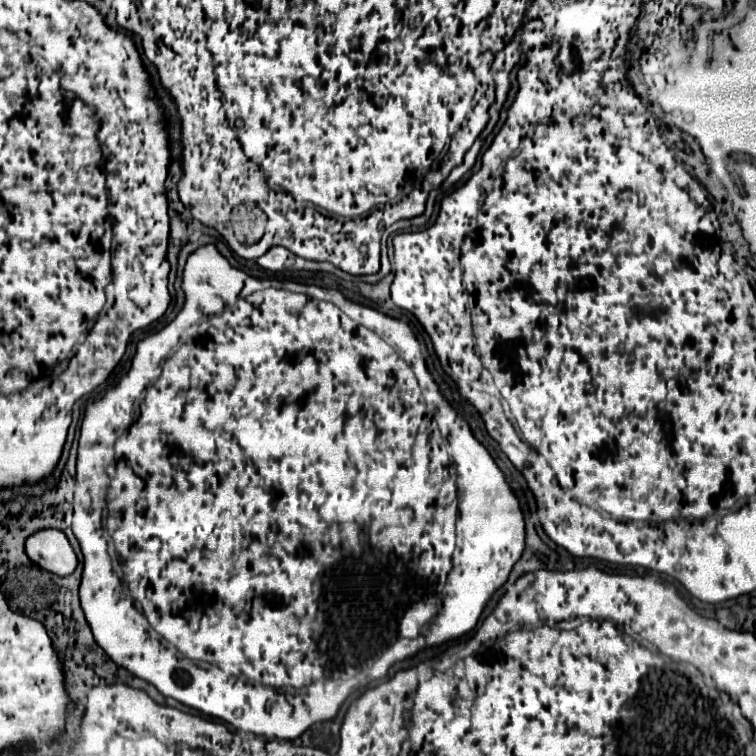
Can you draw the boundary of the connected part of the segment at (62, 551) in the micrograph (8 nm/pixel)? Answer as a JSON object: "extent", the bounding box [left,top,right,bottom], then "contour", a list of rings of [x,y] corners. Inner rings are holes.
{"extent":[26,530,78,576],"contour":[[[40,530],[26,540],[26,554],[32,562],[40,568],[56,574],[56,576],[70,576],[76,566],[78,558],[60,530]]]}

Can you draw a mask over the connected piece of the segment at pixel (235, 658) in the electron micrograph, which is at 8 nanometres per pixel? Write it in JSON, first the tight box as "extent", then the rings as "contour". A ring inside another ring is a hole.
{"extent":[72,244,524,740],"contour":[[[212,244],[188,256],[182,288],[186,292],[186,302],[180,314],[158,334],[138,342],[130,372],[118,386],[108,390],[100,402],[88,406],[80,428],[72,520],[72,530],[84,554],[80,600],[98,646],[116,664],[154,684],[164,696],[205,716],[224,720],[242,732],[294,740],[312,724],[332,720],[354,690],[386,676],[394,662],[416,654],[424,646],[442,644],[470,632],[488,598],[508,580],[514,562],[522,556],[524,516],[514,492],[488,450],[472,436],[468,424],[440,394],[424,361],[426,348],[418,342],[407,319],[395,319],[372,307],[354,303],[337,290],[299,284],[291,279],[252,278],[232,268]],[[106,508],[110,508],[106,530],[124,562],[122,580],[128,588],[122,586],[120,576],[112,570],[108,536],[102,530]],[[458,516],[462,520],[462,546],[456,558]],[[408,616],[418,616],[418,626],[414,622],[404,622]],[[266,686],[292,686],[288,690],[296,688],[298,694],[304,692],[304,698],[270,694]]]}

